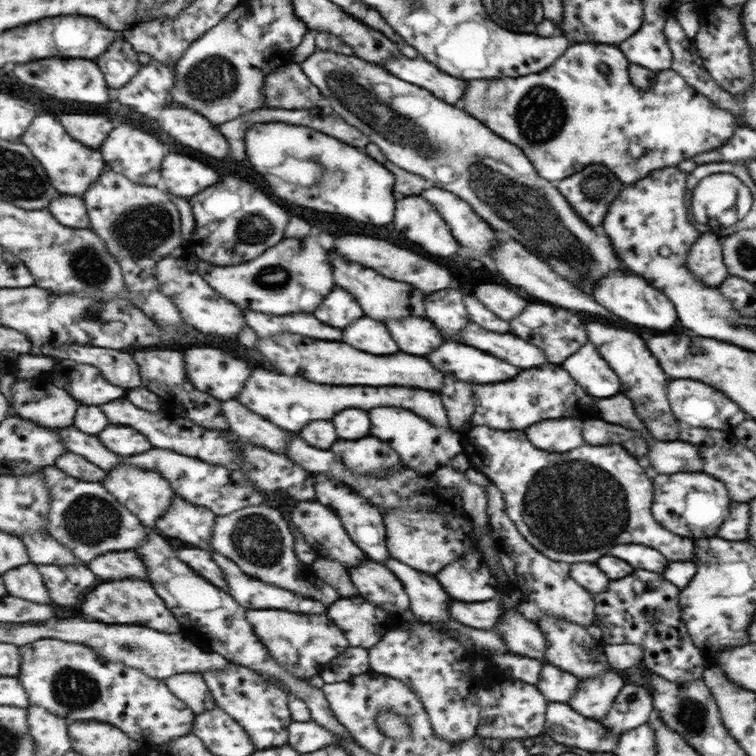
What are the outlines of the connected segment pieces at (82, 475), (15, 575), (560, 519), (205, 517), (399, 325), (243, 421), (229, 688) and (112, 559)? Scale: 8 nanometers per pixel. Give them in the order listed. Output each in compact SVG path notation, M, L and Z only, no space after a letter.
M68 451L57 462L57 468L63 472L69 473L82 481L106 483L109 480L109 473L105 469L98 467L94 461L88 460L85 456Z
M34 562L27 564L26 568L18 568L14 572L8 572L6 584L12 596L18 598L26 598L26 600L34 600L38 604L52 604L52 596L50 590L46 588L46 578L40 572L39 564Z
M474 426L470 427L464 433L462 440L462 447L464 447L464 454L470 460L471 467L476 469L480 473L485 473L485 476L501 491L504 496L506 504L505 510L508 519L514 523L517 528L517 532L533 547L536 548L544 556L558 561L567 563L594 563L602 556L602 552L598 552L598 548L606 548L606 552L610 552L612 546L616 544L644 544L644 546L652 546L656 550L660 550L668 560L690 560L692 558L692 548L694 548L694 540L688 540L688 538L678 538L676 534L672 534L669 530L664 530L650 514L650 504L652 504L652 482L650 478L646 476L644 468L638 464L636 458L632 458L632 455L628 454L621 443L616 443L614 446L608 444L608 446L582 446L582 448L576 448L574 452L566 452L566 454L550 454L550 452L542 452L537 445L532 446L529 438L526 438L528 434L524 434L524 430L512 430L500 431L488 426Z
M178 495L171 512L158 521L156 529L167 538L180 538L188 546L212 552L217 518L212 510L191 504Z
M410 318L410 320L400 320L400 322L386 322L386 324L390 324L390 332L394 332L394 340L402 344L402 352L410 352L414 356L426 356L444 344L444 338L434 328L434 324L428 320Z
M237 399L222 401L220 405L222 405L222 413L228 419L229 430L236 433L239 440L249 441L270 449L270 452L286 455L286 446L292 438L290 431L250 411Z
M230 662L230 667L218 669L216 671L208 671L204 673L208 684L210 685L210 692L214 697L216 706L223 708L238 724L245 728L245 731L253 739L253 744L257 750L264 750L266 748L282 747L289 742L289 724L293 723L292 717L289 716L289 694L276 687L270 681L266 681L261 675L258 675L253 669L237 665Z
M137 550L108 553L88 565L98 573L98 576L104 578L104 582L106 580L126 580L126 578L151 580L148 565Z

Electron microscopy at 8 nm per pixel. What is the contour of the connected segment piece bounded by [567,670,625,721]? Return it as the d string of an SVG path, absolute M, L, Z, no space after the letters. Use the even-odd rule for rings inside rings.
M612 670L600 678L580 679L578 690L567 703L582 715L601 721L608 716L615 696L624 685L625 681Z

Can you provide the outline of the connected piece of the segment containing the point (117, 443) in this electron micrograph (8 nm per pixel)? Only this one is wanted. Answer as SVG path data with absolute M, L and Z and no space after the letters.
M110 426L102 432L100 436L104 440L104 444L118 455L134 456L152 451L152 441L148 440L148 436L142 432L138 432L135 428L126 428L126 426Z

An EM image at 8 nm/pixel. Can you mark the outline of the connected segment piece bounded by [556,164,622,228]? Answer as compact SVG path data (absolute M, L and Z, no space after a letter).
M590 164L580 172L556 183L556 187L567 198L573 208L580 212L584 220L590 220L590 225L599 228L604 216L609 214L609 208L614 198L621 194L622 184L617 175L604 164Z

